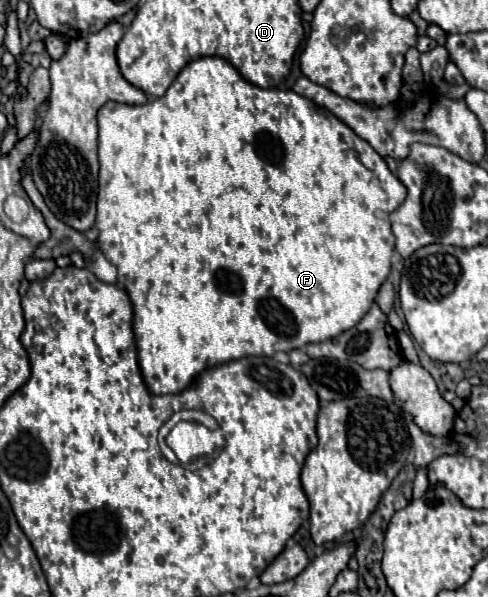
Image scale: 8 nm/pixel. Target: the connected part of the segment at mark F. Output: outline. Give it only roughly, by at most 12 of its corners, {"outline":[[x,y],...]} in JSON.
{"outline":[[199,57],[99,113],[155,395],[329,341],[407,189]]}

